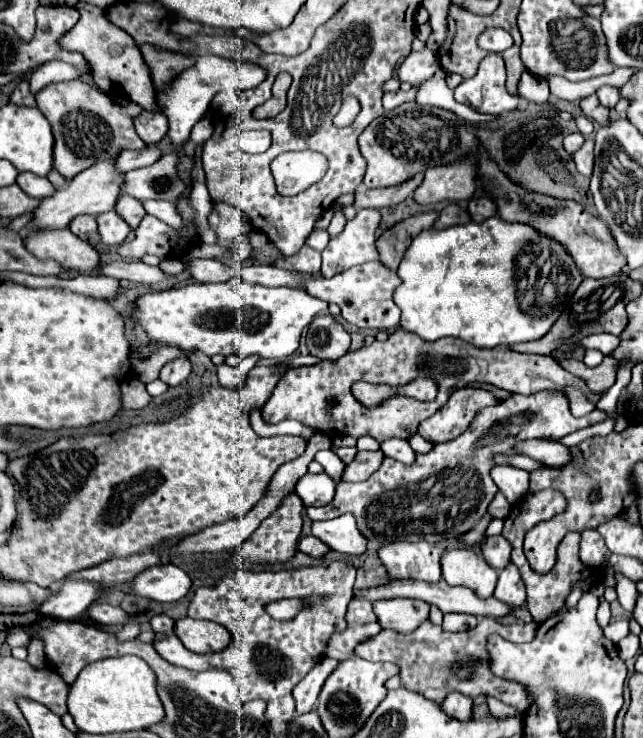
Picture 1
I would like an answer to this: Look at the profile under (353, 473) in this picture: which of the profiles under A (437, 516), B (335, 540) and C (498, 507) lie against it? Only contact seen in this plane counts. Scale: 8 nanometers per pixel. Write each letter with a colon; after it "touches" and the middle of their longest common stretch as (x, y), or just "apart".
A: touches (366, 478)
B: apart
C: apart

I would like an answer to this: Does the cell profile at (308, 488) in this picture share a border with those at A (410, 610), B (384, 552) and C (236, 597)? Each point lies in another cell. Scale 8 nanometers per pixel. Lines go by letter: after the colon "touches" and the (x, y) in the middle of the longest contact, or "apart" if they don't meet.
A: apart
B: apart
C: apart

